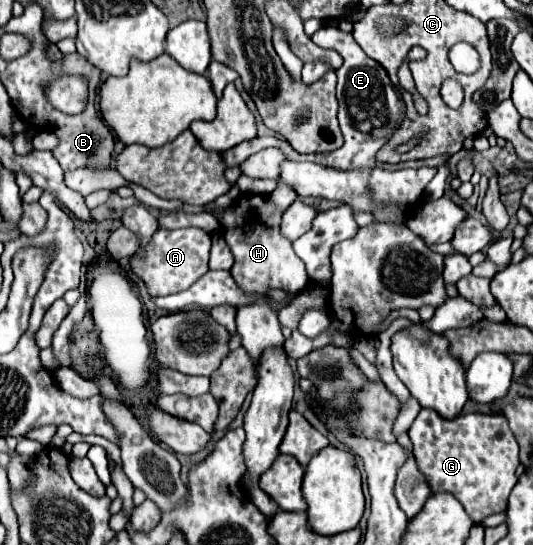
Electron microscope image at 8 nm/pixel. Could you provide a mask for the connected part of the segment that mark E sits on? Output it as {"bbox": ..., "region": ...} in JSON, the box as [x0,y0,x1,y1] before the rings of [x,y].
{"bbox":[223,25,405,169],"region":[[[335,25],[321,27],[313,37],[313,43],[323,47],[323,49],[335,49],[339,55],[345,59],[343,65],[337,69],[337,101],[339,101],[339,125],[343,131],[343,147],[329,151],[329,153],[315,153],[315,155],[301,155],[297,153],[283,137],[255,137],[251,141],[239,143],[237,147],[229,149],[223,153],[225,163],[231,165],[241,165],[249,155],[257,153],[263,147],[279,147],[287,159],[291,161],[313,161],[321,165],[329,165],[335,169],[357,169],[357,167],[375,167],[381,165],[375,155],[377,151],[385,145],[385,117],[405,117],[405,105],[401,99],[399,89],[389,81],[387,71],[373,61],[371,57],[365,55],[365,51],[357,45],[351,33],[341,31]]]}

